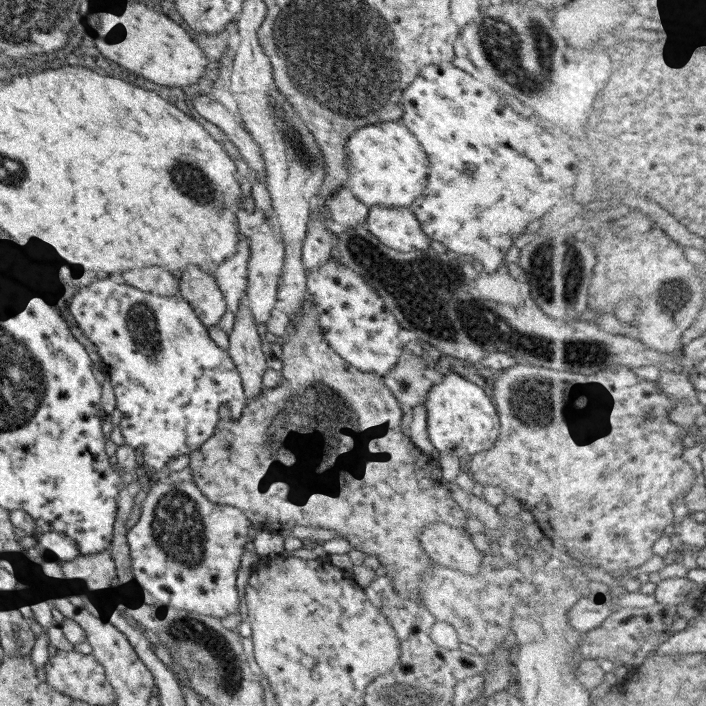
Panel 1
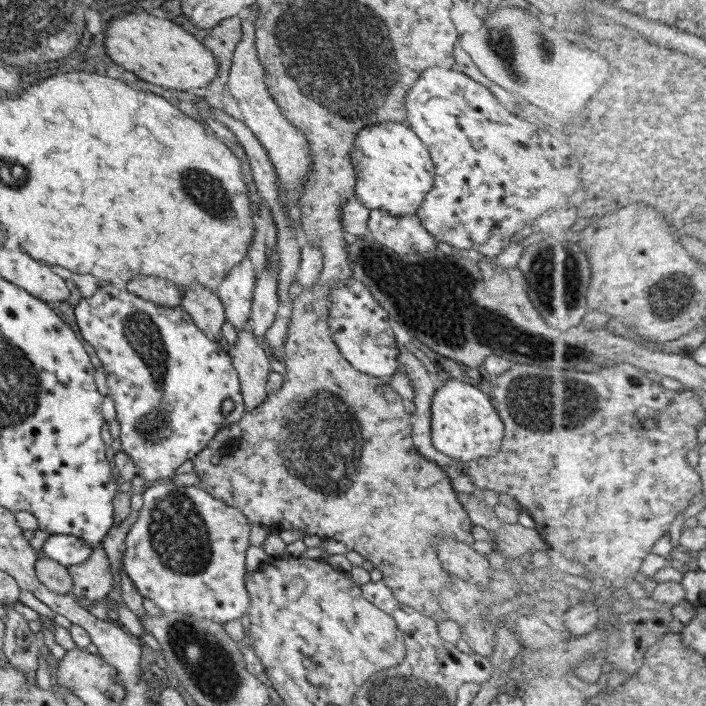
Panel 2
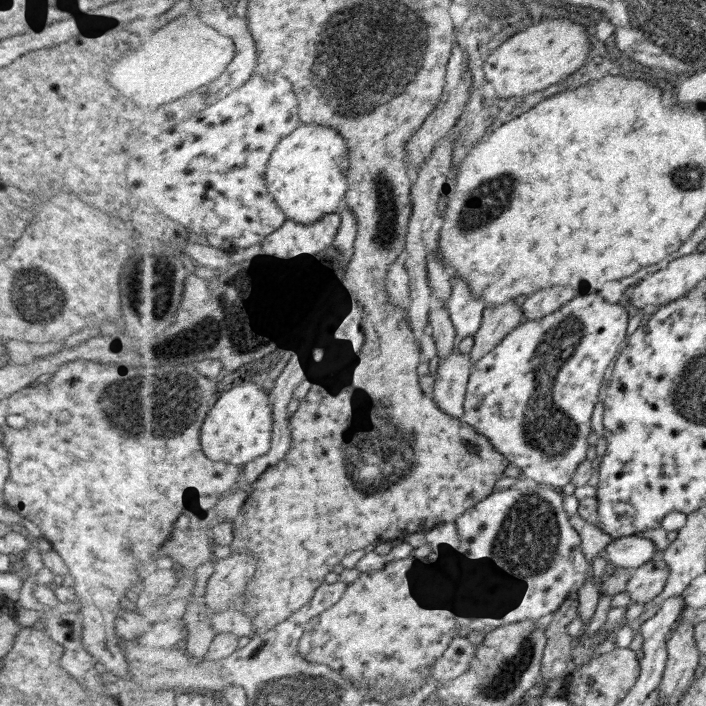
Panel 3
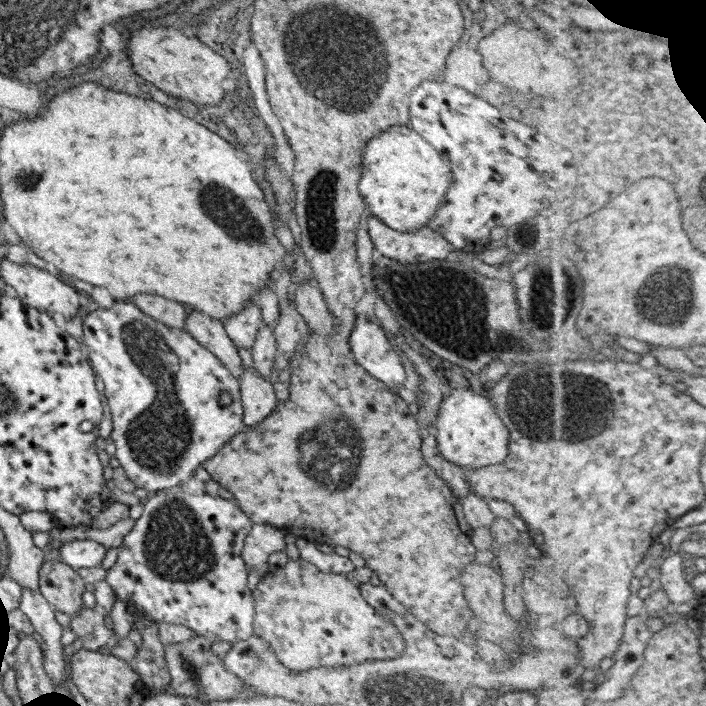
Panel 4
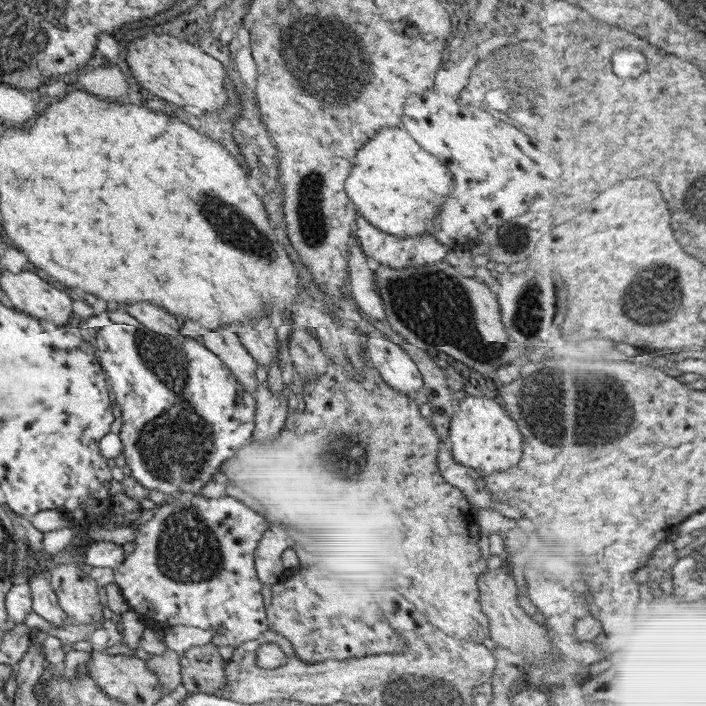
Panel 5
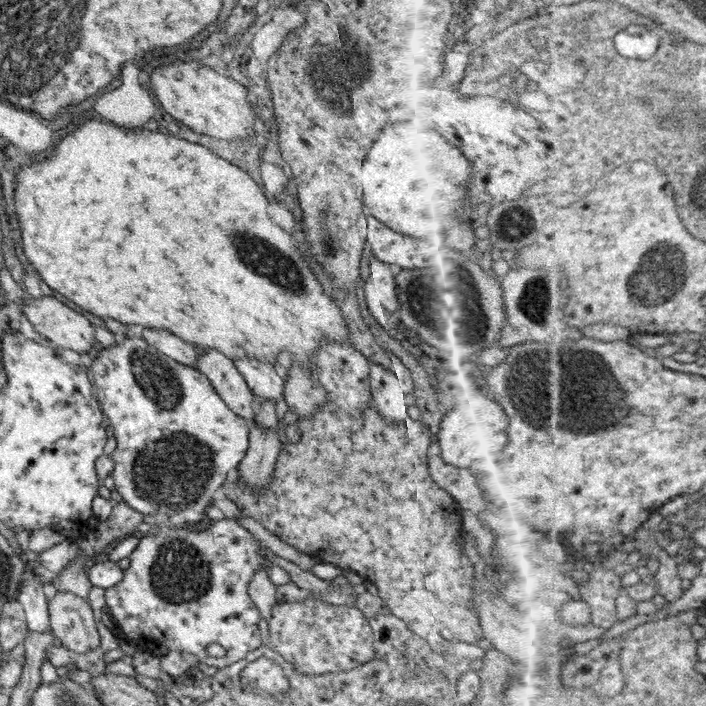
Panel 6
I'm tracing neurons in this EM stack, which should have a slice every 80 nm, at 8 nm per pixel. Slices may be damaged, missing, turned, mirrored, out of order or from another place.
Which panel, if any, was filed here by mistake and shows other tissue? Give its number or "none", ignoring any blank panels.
none

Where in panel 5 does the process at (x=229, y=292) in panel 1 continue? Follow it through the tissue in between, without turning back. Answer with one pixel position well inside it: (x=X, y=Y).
(x=259, y=340)

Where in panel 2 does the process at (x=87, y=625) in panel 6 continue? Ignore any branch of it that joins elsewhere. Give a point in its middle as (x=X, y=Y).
(x=54, y=576)

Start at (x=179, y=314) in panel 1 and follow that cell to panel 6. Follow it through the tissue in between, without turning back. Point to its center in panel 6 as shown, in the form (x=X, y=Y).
(x=176, y=440)

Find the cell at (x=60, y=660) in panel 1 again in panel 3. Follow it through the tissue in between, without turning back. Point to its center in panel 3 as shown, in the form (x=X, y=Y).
(x=596, y=687)

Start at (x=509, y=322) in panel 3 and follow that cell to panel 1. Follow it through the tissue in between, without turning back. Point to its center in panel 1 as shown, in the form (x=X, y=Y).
(x=202, y=292)

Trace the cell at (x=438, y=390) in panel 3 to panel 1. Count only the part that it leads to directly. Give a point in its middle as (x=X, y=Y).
(x=244, y=350)

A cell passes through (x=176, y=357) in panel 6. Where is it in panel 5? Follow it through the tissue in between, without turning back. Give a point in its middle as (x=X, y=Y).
(x=156, y=320)

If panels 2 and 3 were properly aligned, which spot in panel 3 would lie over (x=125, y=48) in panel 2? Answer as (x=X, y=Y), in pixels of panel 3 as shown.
(x=580, y=48)

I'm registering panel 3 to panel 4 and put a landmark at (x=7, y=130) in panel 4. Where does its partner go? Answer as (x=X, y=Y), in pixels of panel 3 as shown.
(x=698, y=130)

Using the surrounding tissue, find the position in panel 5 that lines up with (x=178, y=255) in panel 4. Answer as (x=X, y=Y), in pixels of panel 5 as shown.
(x=167, y=255)

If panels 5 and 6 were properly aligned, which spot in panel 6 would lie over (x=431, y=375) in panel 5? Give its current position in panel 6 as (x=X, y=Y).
(x=419, y=370)

